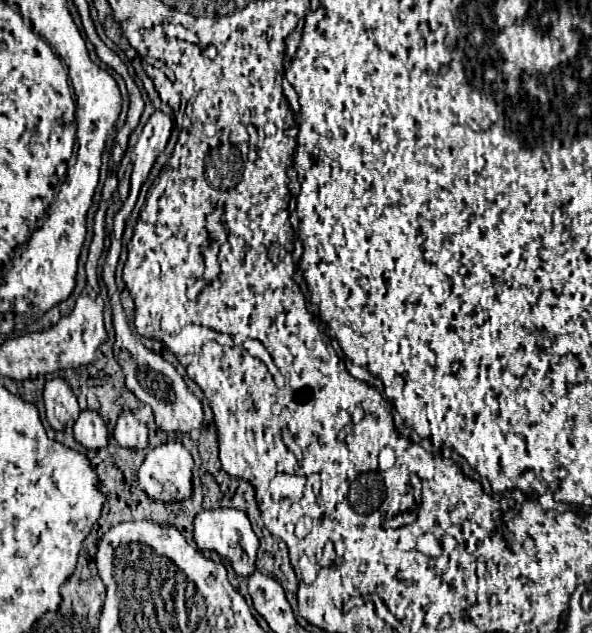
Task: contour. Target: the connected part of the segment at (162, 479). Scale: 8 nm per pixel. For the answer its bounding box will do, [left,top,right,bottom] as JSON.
[138,439,194,501]

